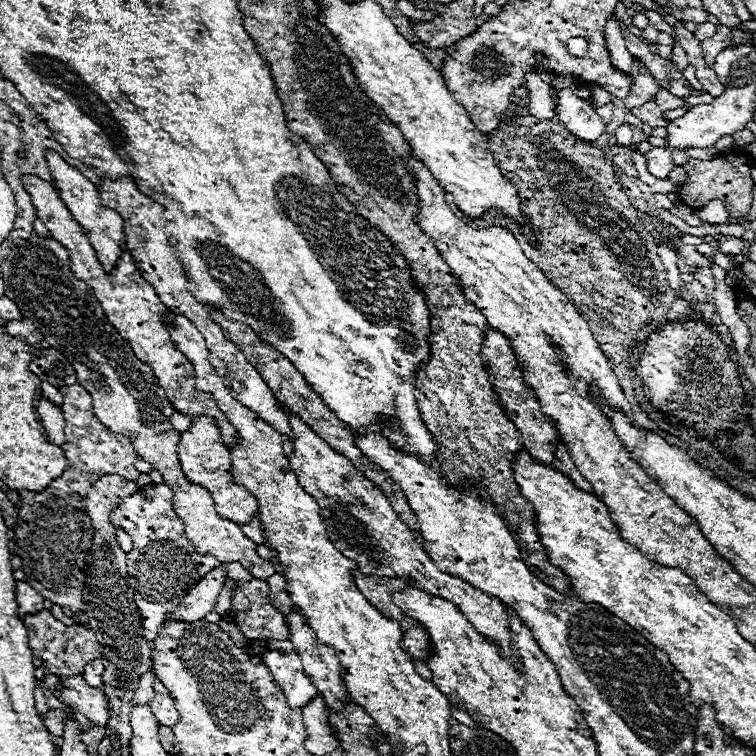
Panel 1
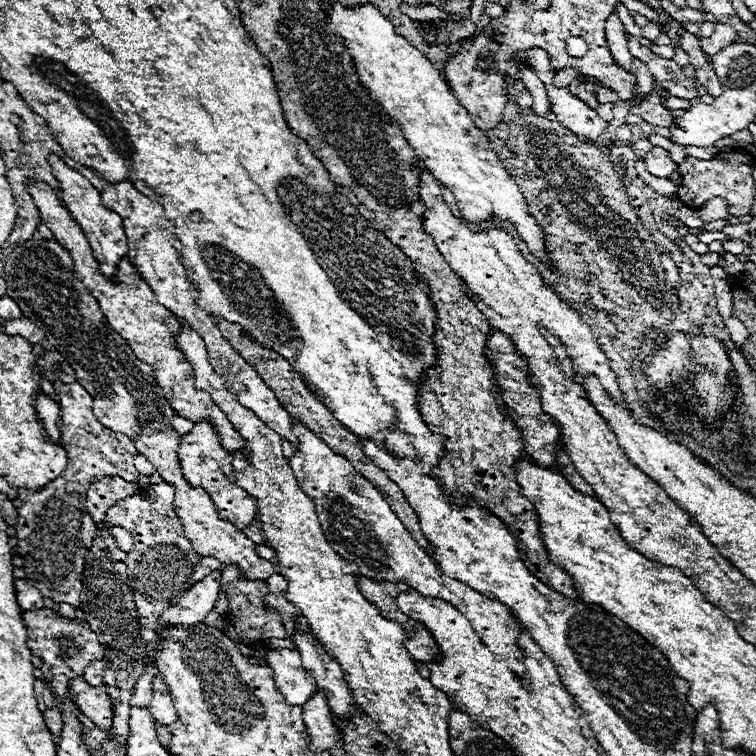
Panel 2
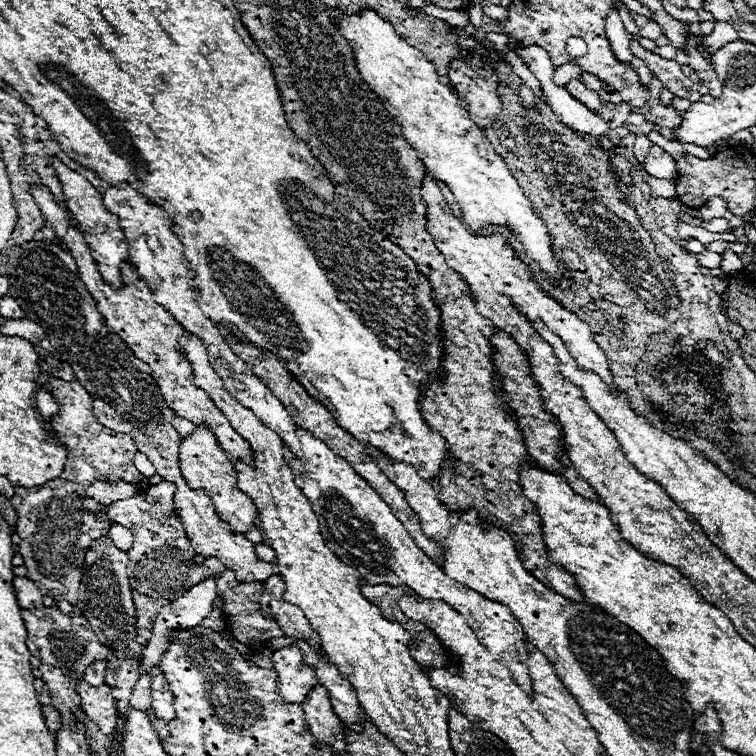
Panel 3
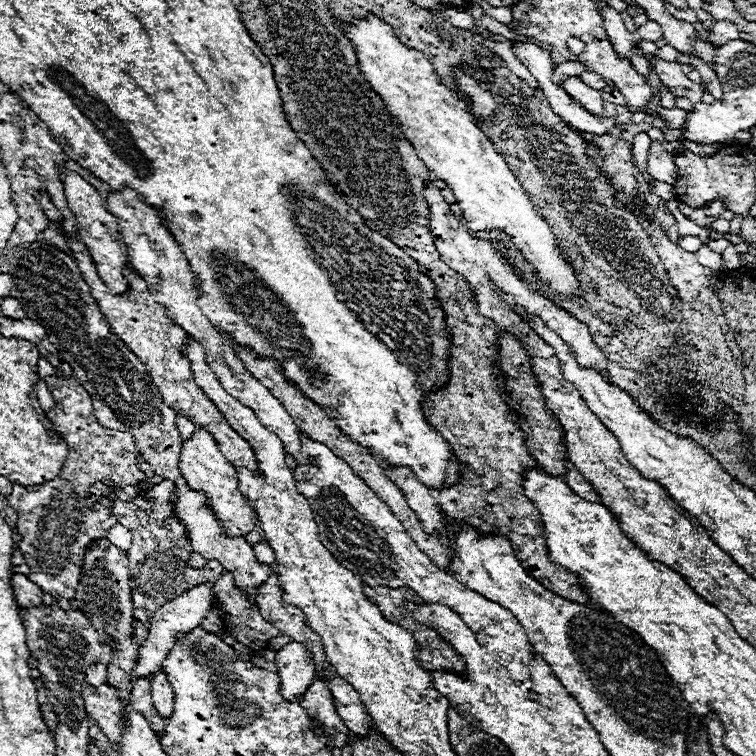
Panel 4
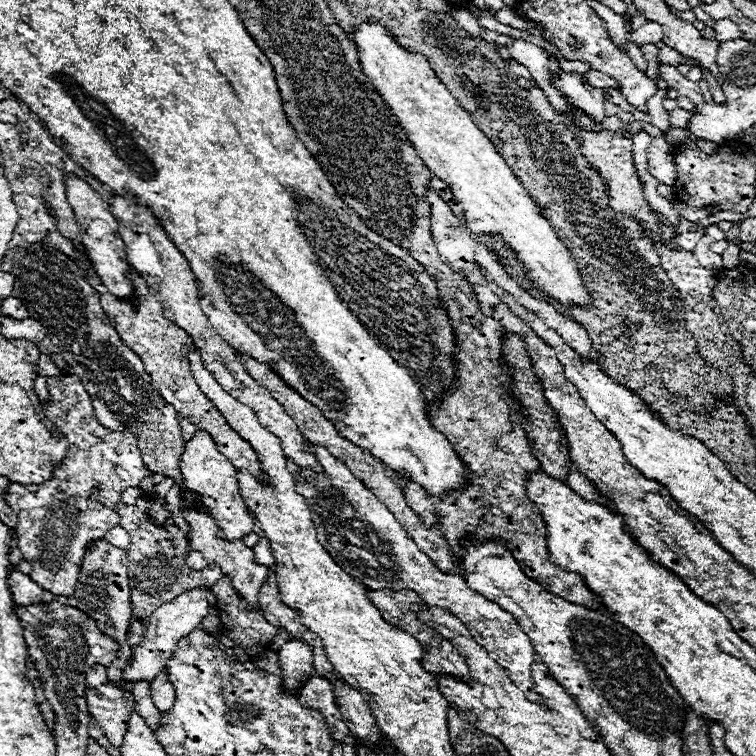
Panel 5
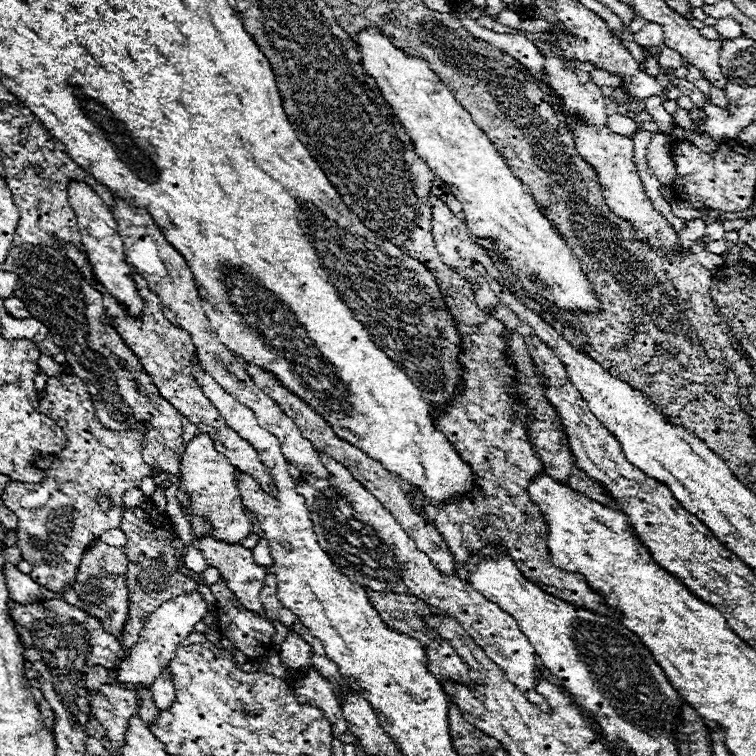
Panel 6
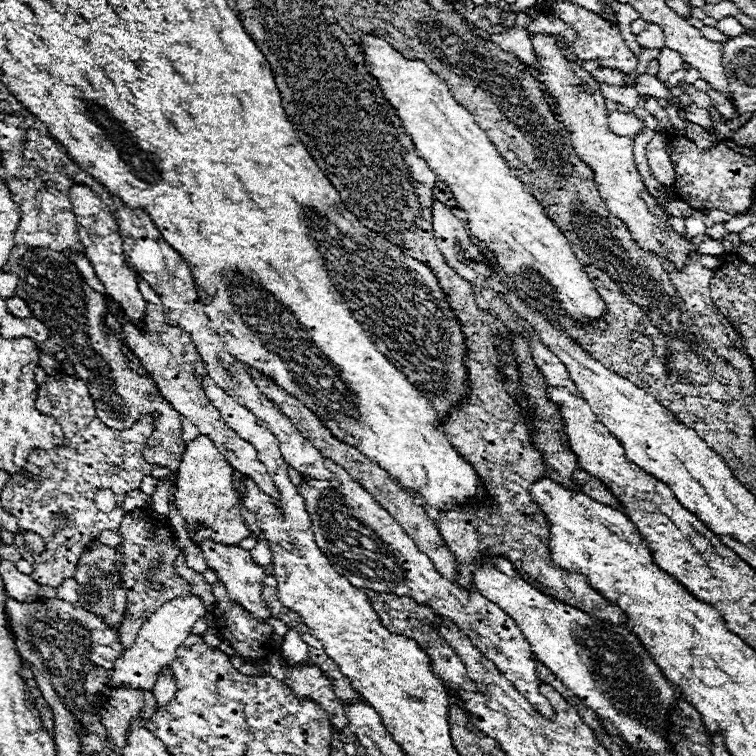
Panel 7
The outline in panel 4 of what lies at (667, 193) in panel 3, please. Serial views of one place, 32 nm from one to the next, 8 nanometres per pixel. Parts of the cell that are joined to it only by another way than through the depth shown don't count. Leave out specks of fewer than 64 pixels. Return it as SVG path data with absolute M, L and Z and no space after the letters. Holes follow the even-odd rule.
M654 180L653 187L655 193L666 201L672 200L672 198L677 197L675 189L671 184Z

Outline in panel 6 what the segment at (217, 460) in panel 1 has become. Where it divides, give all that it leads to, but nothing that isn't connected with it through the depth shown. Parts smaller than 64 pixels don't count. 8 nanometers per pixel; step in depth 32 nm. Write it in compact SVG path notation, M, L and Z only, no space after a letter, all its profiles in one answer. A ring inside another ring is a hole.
M200 432L190 442L186 442L186 450L180 460L178 500L184 514L198 514L208 518L214 526L214 538L222 542L238 542L252 534L252 520L246 516L246 508L236 484L236 468L224 454L216 452L208 434Z

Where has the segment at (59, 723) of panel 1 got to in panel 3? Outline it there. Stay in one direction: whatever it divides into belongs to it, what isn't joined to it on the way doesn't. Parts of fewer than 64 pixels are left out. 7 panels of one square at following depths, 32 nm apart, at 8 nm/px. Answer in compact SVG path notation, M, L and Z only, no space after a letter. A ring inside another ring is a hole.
M44 706L42 708L42 714L44 714L44 720L46 720L46 726L52 734L58 734L58 728L60 728L60 714L54 706Z

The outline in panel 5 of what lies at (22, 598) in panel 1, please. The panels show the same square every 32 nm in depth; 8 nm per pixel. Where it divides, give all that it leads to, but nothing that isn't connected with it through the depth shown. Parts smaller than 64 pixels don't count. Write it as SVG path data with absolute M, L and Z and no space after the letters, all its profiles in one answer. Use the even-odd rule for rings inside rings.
M10 566L8 582L10 582L10 588L14 592L12 598L14 598L16 604L26 606L26 604L40 604L42 602L42 598L40 598L42 588L36 582L32 582L26 574L22 574L18 570L12 570L12 566Z

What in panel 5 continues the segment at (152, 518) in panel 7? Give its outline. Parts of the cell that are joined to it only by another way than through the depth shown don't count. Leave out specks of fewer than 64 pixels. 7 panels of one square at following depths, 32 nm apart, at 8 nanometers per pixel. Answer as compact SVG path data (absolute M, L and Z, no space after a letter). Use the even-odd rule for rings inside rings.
M166 478L164 482L156 484L152 494L142 494L136 504L124 504L118 502L114 510L120 516L120 526L124 526L130 532L130 550L128 554L128 584L130 584L130 596L132 596L132 622L130 622L130 644L140 644L144 636L144 624L148 622L150 614L166 604L168 600L174 600L182 592L194 590L198 586L212 586L220 576L222 570L216 564L208 564L202 570L192 570L186 566L186 558L190 552L190 544L184 538L182 530L174 524L172 512L166 504L166 494L174 486L174 480Z

